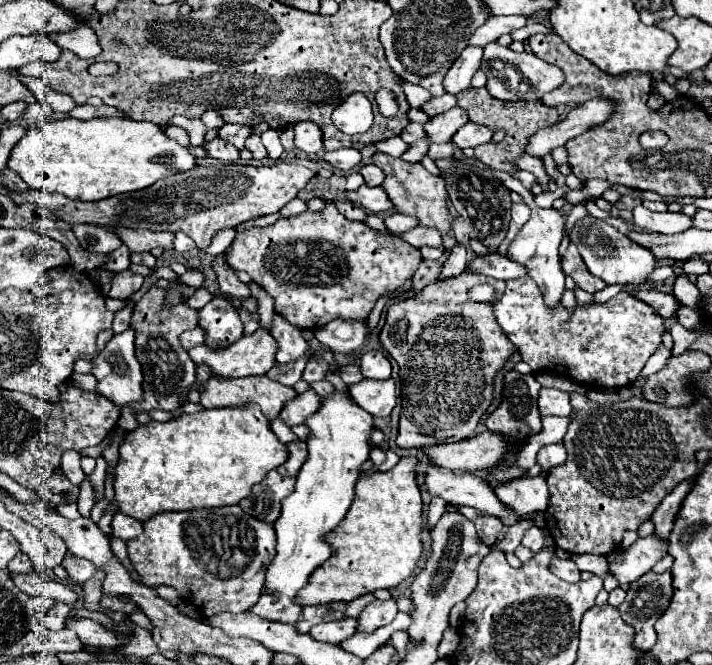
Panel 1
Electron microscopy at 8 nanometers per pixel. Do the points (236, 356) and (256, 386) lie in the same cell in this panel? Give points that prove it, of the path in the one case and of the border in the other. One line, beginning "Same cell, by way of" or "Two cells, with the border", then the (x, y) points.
Two cells, with the border (211, 376), (234, 379), (241, 377), (266, 375)

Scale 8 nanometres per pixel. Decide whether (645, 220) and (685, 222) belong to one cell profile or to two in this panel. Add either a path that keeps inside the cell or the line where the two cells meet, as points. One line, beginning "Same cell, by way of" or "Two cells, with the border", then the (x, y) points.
Same cell, by way of (663, 225)

